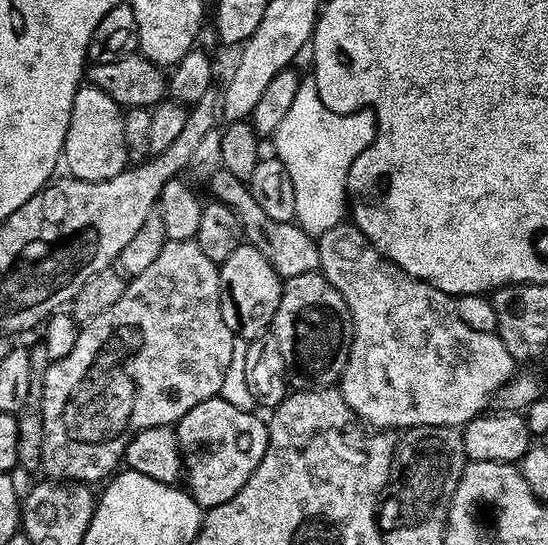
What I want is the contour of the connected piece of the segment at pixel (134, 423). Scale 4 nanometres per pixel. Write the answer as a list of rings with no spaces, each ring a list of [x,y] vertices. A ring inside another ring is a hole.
[[[191,239],[186,241],[169,241],[165,243],[162,253],[152,262],[144,272],[131,276],[125,292],[114,305],[99,313],[89,323],[83,324],[78,330],[74,347],[66,357],[51,360],[46,369],[44,400],[42,401],[42,417],[44,418],[45,441],[42,445],[42,471],[52,481],[67,481],[69,483],[86,483],[96,485],[96,482],[107,480],[121,466],[126,445],[142,429],[151,427],[167,427],[175,425],[194,405],[207,399],[215,399],[222,389],[222,377],[226,377],[226,369],[230,369],[230,357],[234,353],[234,336],[232,331],[222,321],[220,308],[220,268],[206,253],[202,253],[200,246]]]

